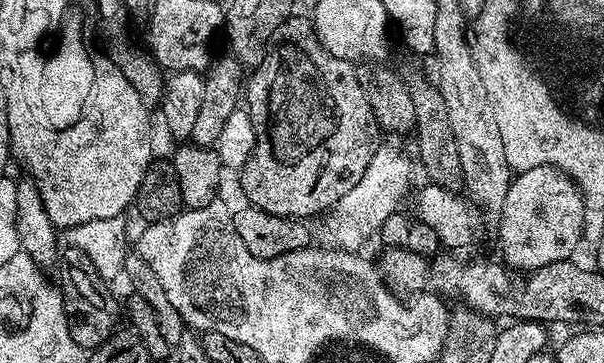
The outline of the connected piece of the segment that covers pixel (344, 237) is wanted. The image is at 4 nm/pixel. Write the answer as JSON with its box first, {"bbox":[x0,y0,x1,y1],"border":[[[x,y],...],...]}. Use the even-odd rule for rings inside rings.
{"bbox":[326,141,412,252],"border":[[[381,141],[360,182],[331,207],[329,215],[326,216],[326,226],[335,247],[351,252],[359,251],[362,248],[360,246],[373,233],[375,235],[381,231],[384,220],[397,213],[398,204],[410,184],[412,164],[396,142],[399,141]]]}

